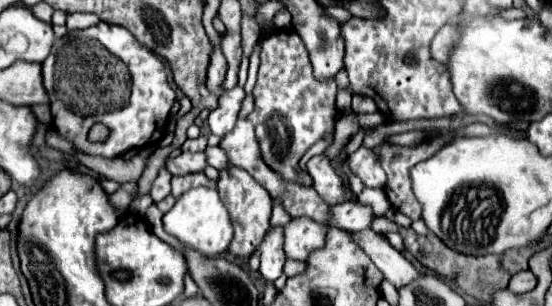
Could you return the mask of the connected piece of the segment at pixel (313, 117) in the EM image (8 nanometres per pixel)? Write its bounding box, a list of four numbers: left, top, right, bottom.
[248,28,336,184]

